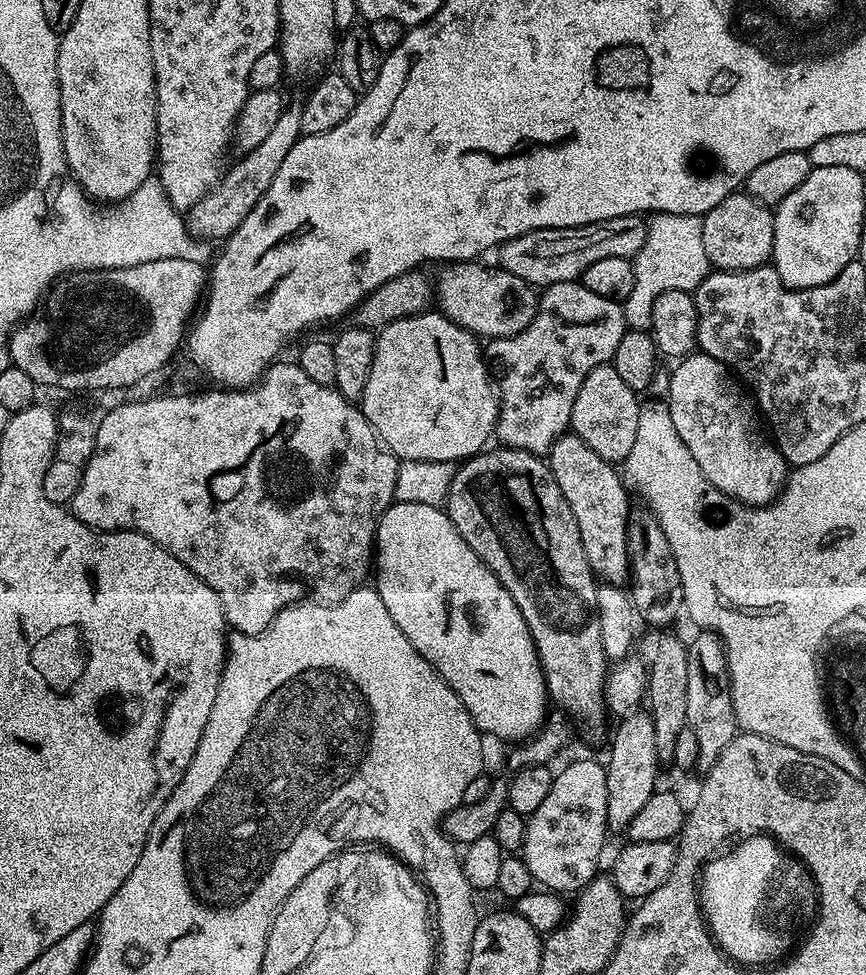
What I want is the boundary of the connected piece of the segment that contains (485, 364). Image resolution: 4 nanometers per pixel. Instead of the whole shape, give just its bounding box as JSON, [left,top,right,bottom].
[358,310,500,462]

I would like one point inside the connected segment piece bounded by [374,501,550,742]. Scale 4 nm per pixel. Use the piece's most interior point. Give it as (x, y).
(457, 615)

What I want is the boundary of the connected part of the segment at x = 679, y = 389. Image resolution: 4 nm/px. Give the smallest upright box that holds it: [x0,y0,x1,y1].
[666,350,790,506]

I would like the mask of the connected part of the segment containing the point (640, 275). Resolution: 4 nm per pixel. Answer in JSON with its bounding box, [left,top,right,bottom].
[622,212,710,330]

